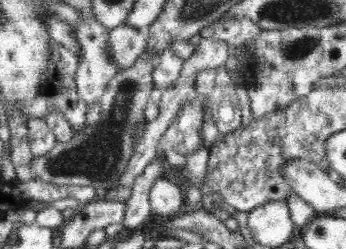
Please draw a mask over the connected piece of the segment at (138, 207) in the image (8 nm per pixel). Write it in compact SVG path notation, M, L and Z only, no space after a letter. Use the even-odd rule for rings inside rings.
M157 151L157 155L145 167L145 171L135 178L135 184L132 186L133 194L126 202L125 219L123 221L125 233L142 230L145 222L154 218L150 205L150 192L153 183L164 177L165 170L167 169L164 165L164 157Z

